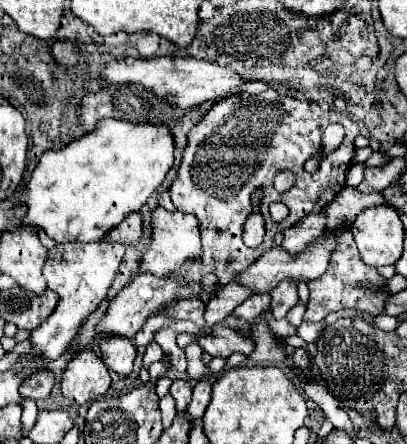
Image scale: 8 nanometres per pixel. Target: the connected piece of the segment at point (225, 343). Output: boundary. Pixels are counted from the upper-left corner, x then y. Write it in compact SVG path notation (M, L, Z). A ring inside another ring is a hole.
M222 322L212 328L212 334L204 332L198 334L196 344L210 356L220 356L220 358L228 358L234 352L250 354L254 350L254 340L250 336L244 336Z

